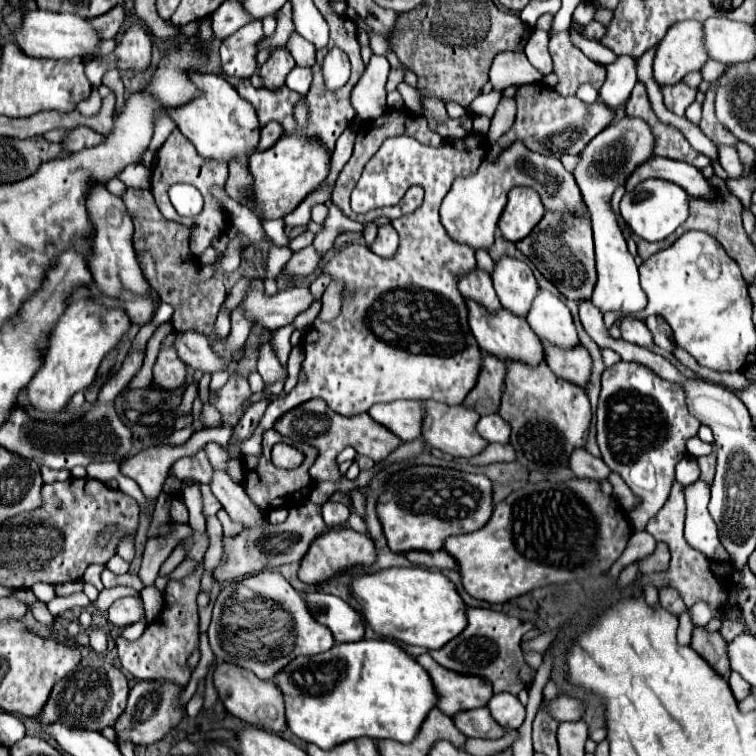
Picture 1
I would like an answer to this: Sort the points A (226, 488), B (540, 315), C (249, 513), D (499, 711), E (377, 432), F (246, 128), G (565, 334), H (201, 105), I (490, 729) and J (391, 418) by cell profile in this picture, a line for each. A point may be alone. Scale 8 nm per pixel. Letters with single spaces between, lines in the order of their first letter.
A C
B G
D
E
F H
I
J

